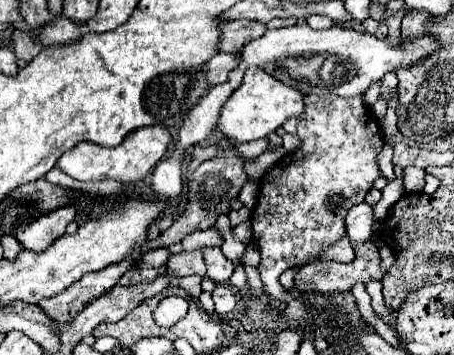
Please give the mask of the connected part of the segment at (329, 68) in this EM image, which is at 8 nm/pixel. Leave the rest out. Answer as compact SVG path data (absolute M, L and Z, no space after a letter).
M294 25L294 27L280 27L268 29L264 37L246 43L242 51L242 63L264 67L270 75L278 77L280 81L288 83L290 87L304 89L306 93L318 95L358 95L364 93L370 83L384 77L388 71L396 71L398 67L408 67L424 57L428 57L438 43L432 37L422 37L412 43L398 43L390 47L386 39L378 39L370 33L358 33L354 29L330 27L322 31L314 31L308 25Z

